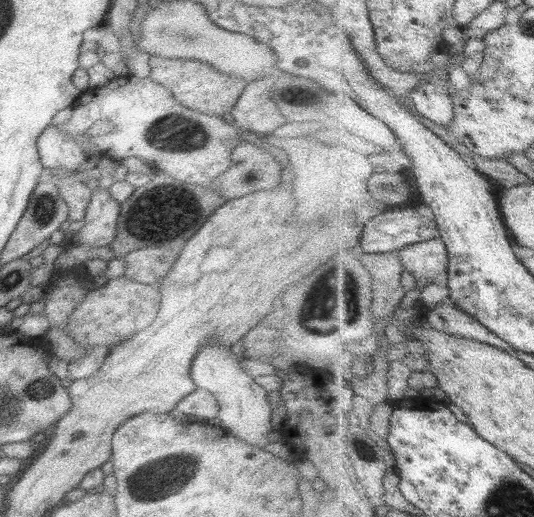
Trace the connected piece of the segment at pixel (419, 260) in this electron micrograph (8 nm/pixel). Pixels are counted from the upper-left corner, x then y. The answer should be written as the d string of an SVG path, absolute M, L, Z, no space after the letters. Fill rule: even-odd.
M442 236L428 242L414 243L398 252L405 270L411 272L416 280L424 277L438 280L449 272L451 256Z

